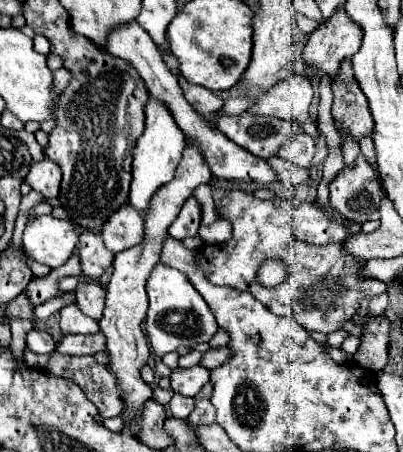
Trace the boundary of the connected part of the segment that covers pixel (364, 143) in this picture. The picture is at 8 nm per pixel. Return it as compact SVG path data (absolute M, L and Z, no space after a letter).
M361 139L361 141L359 141L359 145L361 145L361 153L363 153L363 157L365 157L365 159L367 159L367 163L375 169L375 177L377 177L377 181L381 183L381 175L379 175L379 171L377 171L377 159L375 159L373 139Z

